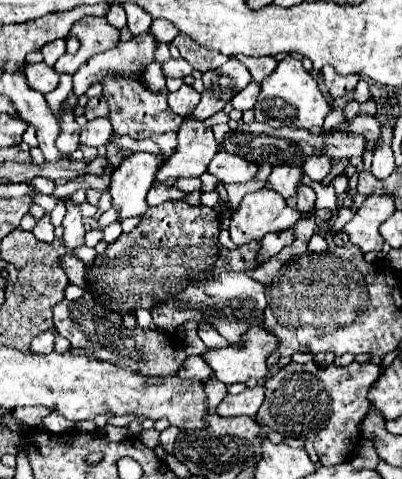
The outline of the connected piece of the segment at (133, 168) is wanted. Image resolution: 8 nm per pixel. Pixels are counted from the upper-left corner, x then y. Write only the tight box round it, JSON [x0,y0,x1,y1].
[111,154,161,222]

